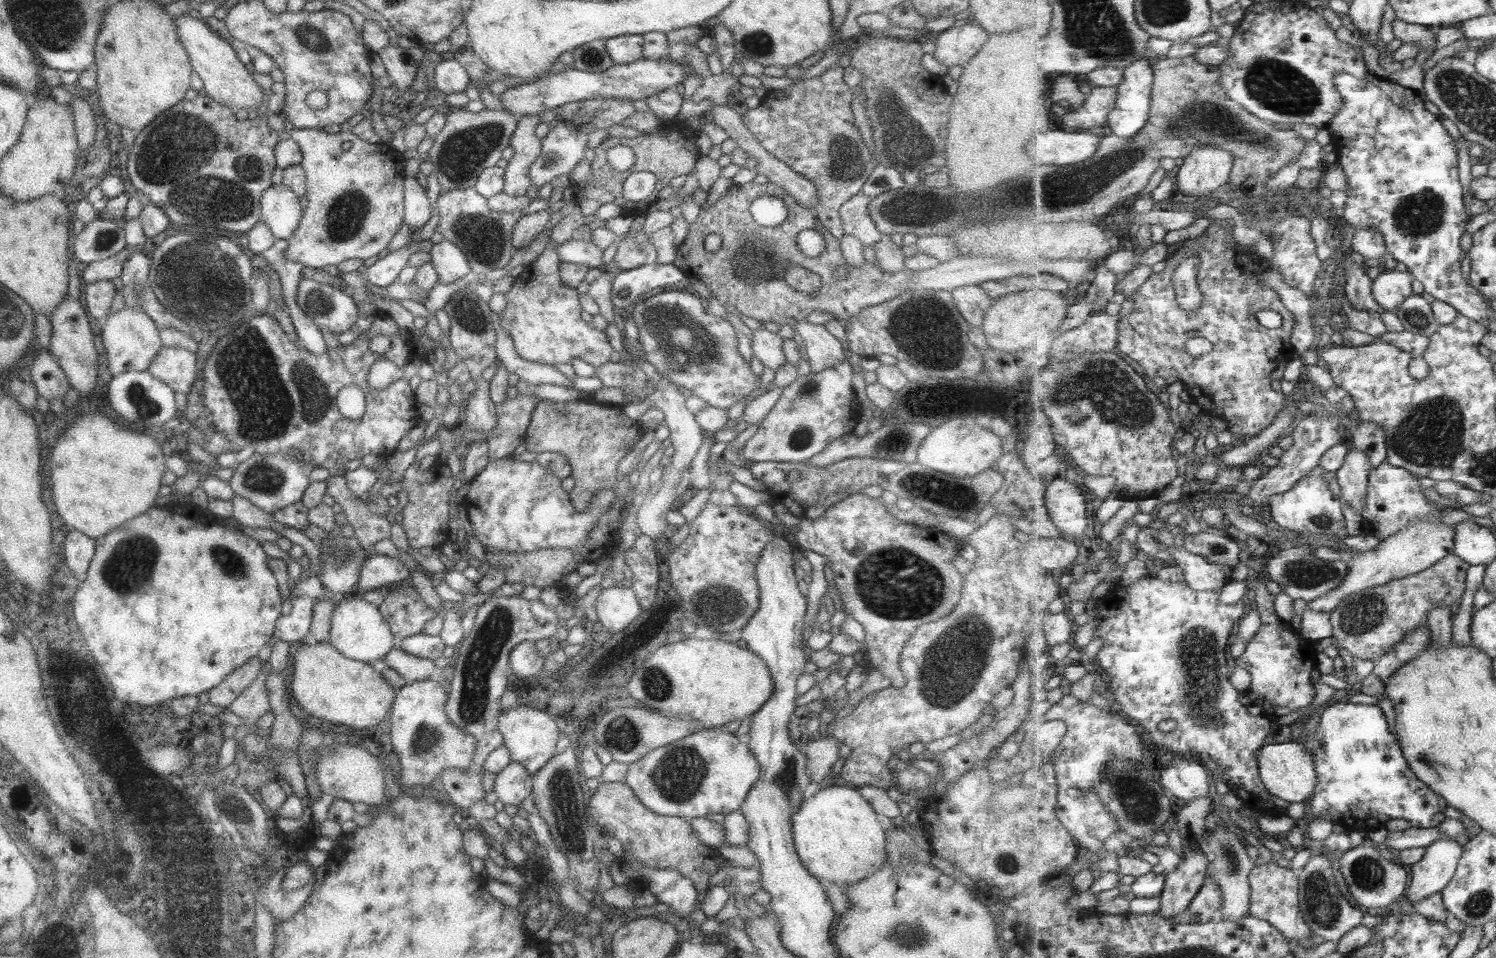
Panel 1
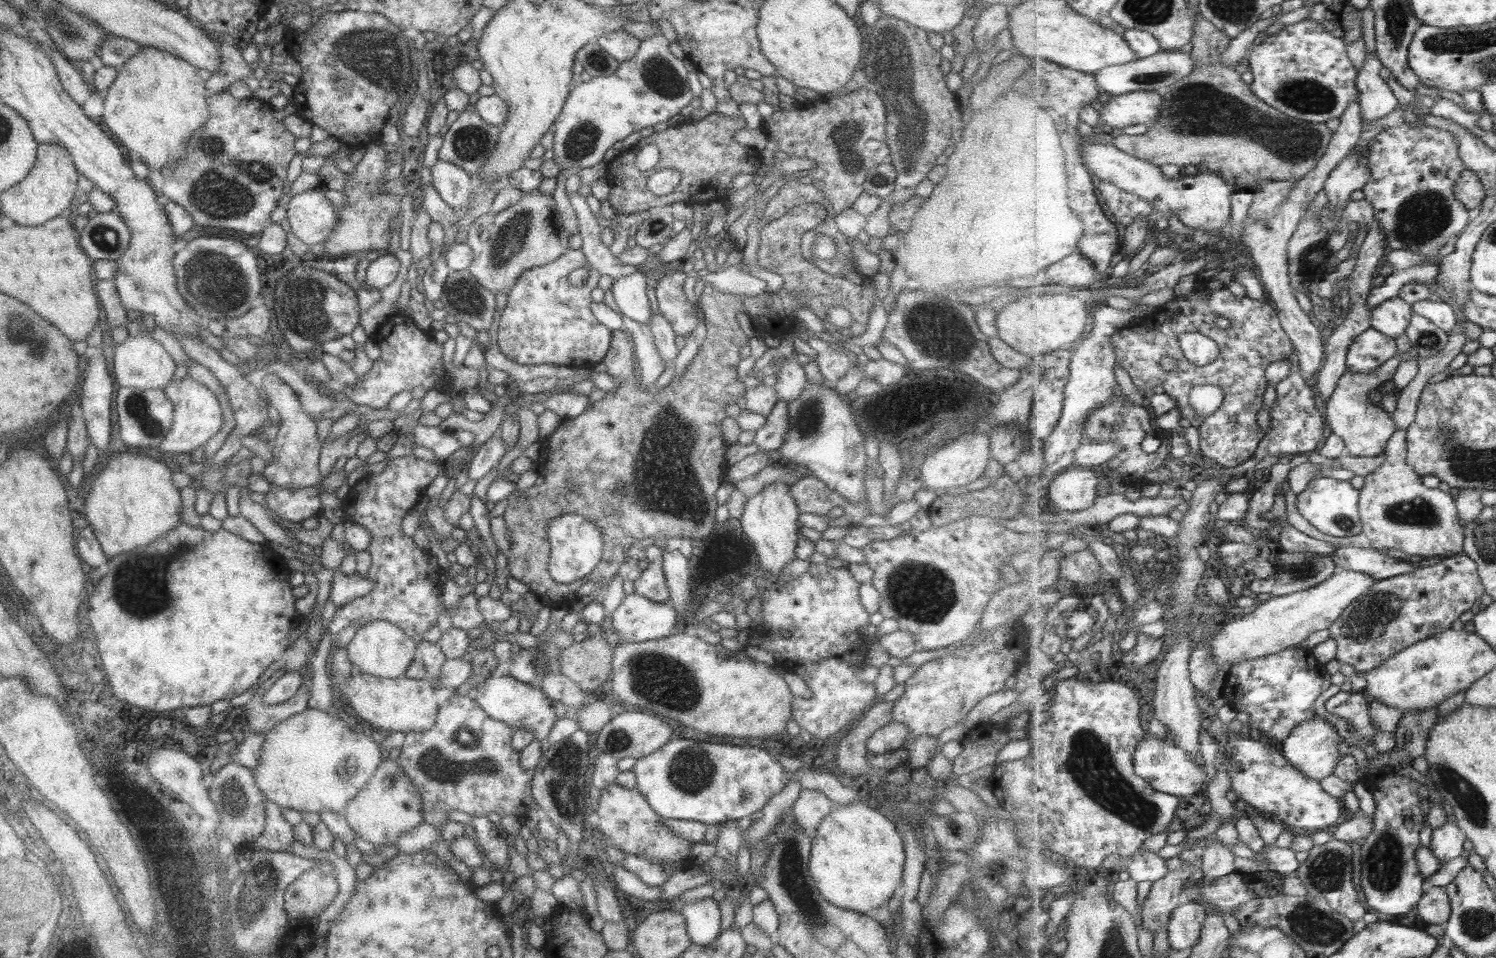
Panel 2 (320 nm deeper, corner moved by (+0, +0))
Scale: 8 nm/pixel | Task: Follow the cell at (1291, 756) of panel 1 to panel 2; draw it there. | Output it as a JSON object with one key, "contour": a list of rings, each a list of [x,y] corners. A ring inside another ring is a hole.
{"contour":[[[1315,715],[1310,721],[1305,721],[1297,726],[1285,741],[1280,743],[1282,753],[1309,778],[1323,780],[1331,776],[1337,764],[1344,761],[1340,758],[1339,732],[1331,722],[1323,716]]]}

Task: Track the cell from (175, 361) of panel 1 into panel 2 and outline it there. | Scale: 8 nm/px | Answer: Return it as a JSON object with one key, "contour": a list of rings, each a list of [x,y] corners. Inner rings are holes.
{"contour":[[[187,375],[179,379],[172,377],[162,391],[172,402],[172,423],[157,446],[159,453],[191,454],[196,449],[203,448],[209,438],[219,432],[225,411],[223,404],[219,404],[212,391]]]}

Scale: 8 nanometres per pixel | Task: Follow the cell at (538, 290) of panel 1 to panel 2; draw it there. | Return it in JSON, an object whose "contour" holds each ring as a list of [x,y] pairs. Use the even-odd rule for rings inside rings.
{"contour":[[[569,248],[554,262],[525,269],[518,275],[517,280],[506,295],[506,305],[499,312],[499,319],[495,322],[497,325],[495,344],[505,358],[515,362],[515,364],[525,364],[525,366],[553,364],[573,369],[590,368],[602,362],[604,354],[609,350],[611,331],[606,326],[599,324],[591,314],[590,304],[592,301],[589,296],[589,292],[596,287],[600,274],[589,267],[585,282],[579,286],[571,286],[567,280],[567,275],[572,270],[581,268],[585,264],[585,258],[583,258],[581,251]]]}

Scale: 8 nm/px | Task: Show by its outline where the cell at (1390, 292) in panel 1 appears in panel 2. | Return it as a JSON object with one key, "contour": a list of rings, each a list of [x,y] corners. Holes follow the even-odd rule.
{"contour":[[[1399,296],[1382,302],[1372,310],[1372,327],[1391,338],[1405,336],[1415,313],[1412,305]]]}

